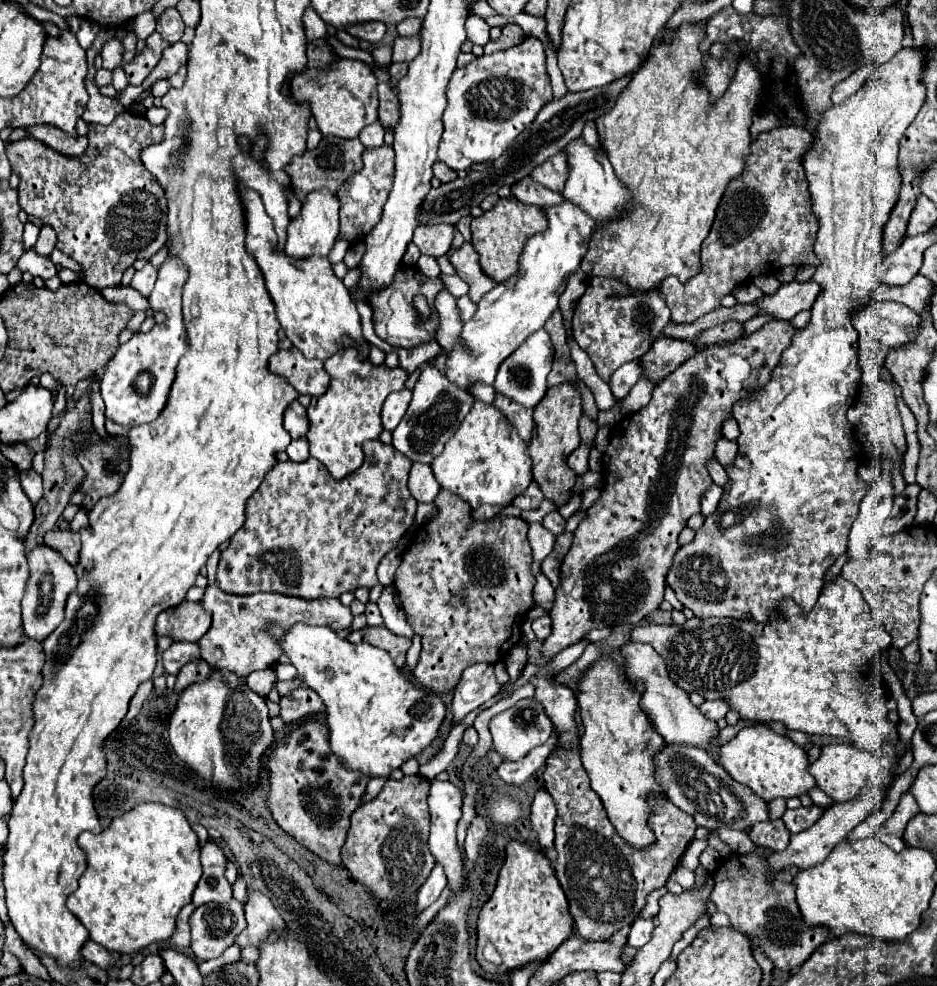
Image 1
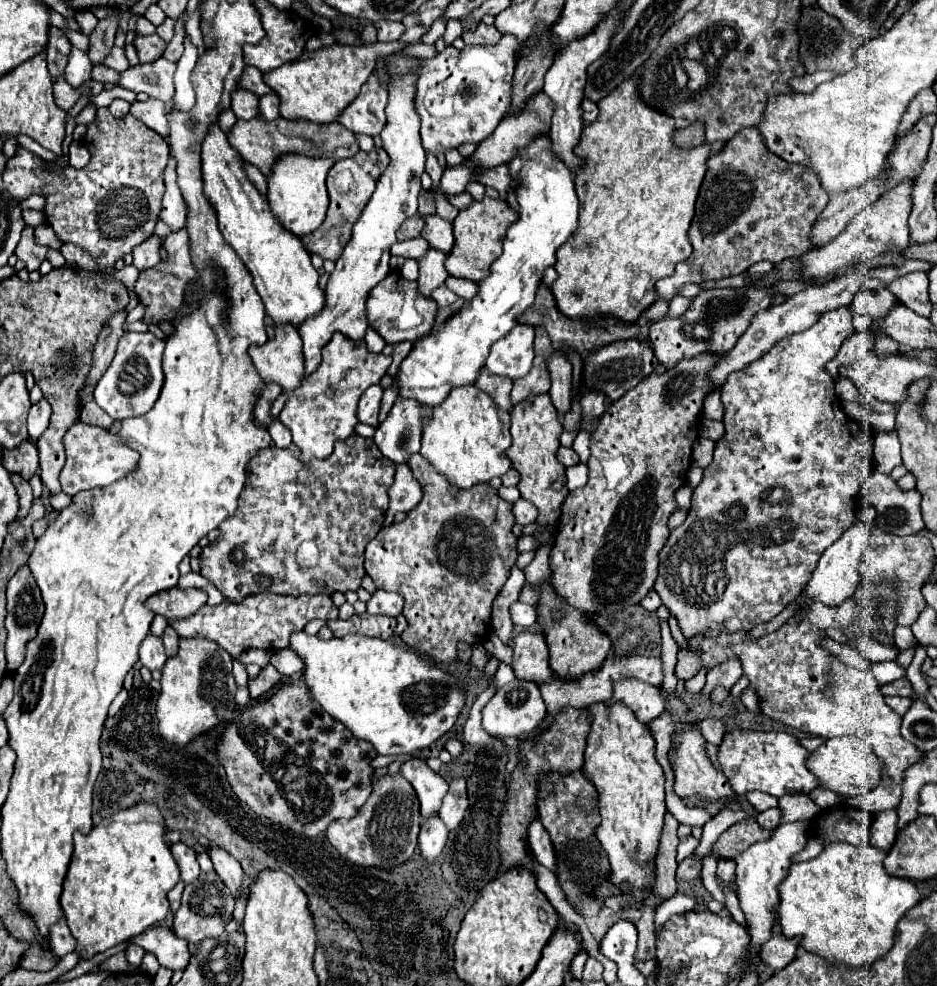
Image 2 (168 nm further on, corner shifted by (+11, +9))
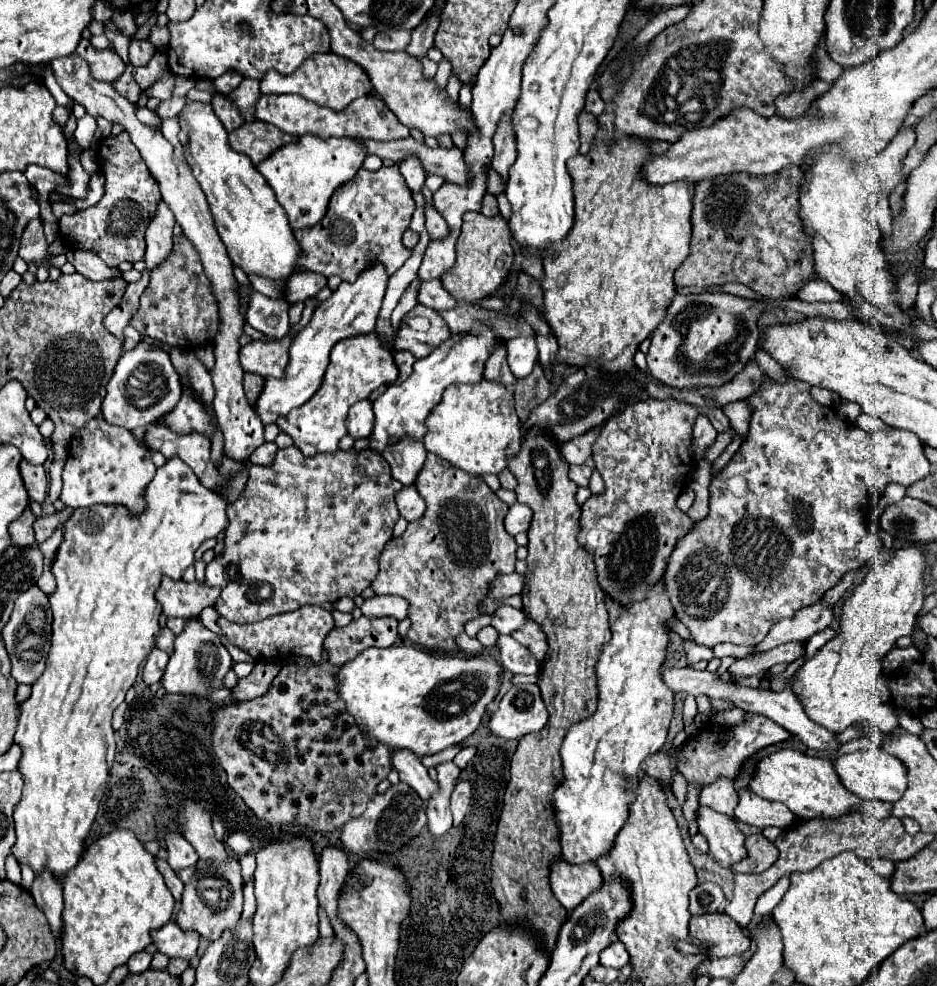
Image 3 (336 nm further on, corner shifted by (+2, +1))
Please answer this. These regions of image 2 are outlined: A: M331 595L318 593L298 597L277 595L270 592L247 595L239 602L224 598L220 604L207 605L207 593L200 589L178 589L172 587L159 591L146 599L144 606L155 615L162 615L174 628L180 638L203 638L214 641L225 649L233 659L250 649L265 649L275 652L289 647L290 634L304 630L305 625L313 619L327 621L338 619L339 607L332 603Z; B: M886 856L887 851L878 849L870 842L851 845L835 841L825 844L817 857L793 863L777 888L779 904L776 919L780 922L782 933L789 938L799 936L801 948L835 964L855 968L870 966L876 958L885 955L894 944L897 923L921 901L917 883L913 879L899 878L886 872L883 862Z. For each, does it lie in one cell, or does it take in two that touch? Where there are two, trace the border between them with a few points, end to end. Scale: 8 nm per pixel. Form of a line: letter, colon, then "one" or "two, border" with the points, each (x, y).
A: two, border (206, 604), (188, 618), (177, 618), (169, 622)
B: one

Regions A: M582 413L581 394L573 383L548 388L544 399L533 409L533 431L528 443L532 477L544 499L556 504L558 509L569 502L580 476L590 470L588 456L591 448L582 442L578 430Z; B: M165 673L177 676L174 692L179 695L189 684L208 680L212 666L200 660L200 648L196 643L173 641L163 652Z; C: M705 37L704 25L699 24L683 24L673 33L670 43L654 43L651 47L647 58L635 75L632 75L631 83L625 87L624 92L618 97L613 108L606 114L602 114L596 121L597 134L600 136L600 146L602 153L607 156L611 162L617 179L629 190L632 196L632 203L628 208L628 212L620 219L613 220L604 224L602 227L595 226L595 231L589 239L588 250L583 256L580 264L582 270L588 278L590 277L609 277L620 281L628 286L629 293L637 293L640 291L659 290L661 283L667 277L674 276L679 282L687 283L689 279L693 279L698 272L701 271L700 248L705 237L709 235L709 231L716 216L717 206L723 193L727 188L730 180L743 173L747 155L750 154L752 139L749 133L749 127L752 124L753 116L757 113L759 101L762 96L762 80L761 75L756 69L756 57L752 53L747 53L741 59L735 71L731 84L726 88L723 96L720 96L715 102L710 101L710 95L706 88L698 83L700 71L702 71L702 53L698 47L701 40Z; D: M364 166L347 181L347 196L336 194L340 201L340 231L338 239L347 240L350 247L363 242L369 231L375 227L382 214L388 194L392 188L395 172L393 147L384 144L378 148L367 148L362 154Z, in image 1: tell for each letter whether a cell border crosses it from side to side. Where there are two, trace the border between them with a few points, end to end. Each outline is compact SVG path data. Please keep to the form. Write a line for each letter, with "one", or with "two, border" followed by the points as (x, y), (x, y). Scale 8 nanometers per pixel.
A: two, border (581, 441), (565, 460), (568, 467), (579, 477)
B: two, border (199, 659), (195, 658), (188, 661), (176, 675)
C: one
D: one

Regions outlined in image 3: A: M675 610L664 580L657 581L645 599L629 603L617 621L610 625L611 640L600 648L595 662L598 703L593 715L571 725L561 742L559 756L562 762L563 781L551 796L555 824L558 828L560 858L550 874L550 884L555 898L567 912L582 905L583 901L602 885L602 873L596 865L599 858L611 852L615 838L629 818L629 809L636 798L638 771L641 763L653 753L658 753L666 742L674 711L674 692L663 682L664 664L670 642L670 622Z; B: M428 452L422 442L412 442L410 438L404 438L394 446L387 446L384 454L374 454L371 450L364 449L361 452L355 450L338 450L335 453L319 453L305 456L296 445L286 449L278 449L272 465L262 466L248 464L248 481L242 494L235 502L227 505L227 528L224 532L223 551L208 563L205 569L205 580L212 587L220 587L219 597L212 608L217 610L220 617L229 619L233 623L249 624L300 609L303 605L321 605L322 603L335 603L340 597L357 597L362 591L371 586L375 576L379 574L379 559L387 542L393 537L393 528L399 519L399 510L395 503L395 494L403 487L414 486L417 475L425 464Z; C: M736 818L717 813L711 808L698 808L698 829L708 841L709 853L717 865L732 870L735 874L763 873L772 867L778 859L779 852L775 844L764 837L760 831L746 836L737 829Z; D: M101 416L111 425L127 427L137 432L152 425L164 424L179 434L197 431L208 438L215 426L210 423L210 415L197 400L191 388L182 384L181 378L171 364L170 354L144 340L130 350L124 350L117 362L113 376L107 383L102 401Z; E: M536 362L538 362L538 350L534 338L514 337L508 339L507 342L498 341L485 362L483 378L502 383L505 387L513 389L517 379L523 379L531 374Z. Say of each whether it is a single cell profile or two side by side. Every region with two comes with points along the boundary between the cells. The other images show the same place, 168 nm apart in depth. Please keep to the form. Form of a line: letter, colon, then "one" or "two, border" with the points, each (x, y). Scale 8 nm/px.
A: two, border (560, 858), (564, 862), (571, 864), (581, 864), (587, 861), (595, 862)
B: two, border (382, 454), (391, 474), (403, 486)
C: two, border (745, 837), (743, 843), (746, 855), (732, 869)
D: two, border (183, 384), (179, 400), (167, 414), (159, 418), (154, 424)
E: two, border (506, 342), (507, 364), (516, 379)

